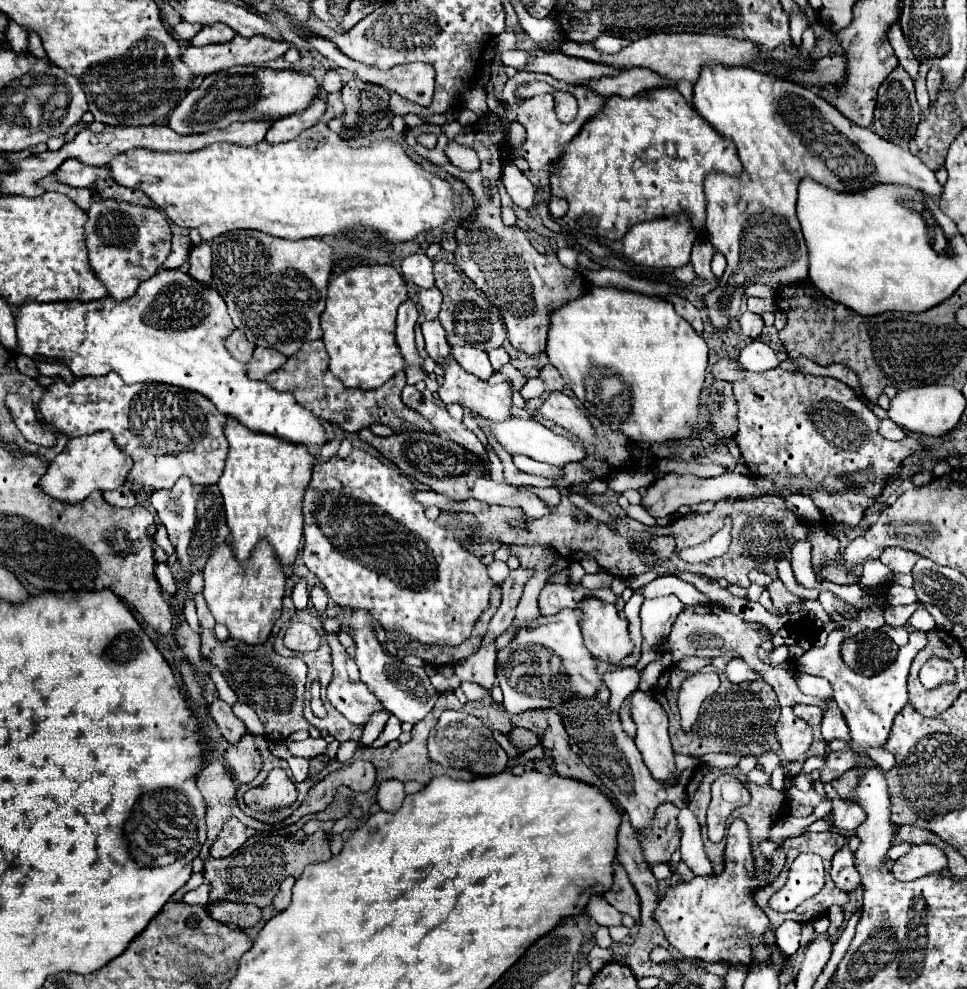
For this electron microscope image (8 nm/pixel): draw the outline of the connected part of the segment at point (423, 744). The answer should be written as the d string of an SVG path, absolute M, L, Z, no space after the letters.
M443 692L443 694L439 696L435 708L433 708L419 724L415 724L415 736L413 736L411 742L399 746L397 750L391 750L391 748L387 748L387 746L375 748L375 750L359 748L359 750L355 752L355 760L369 760L369 762L377 768L377 772L379 772L379 782L381 782L381 780L399 780L399 782L415 780L415 782L427 784L427 782L431 782L435 776L451 776L451 778L461 778L461 780L463 780L463 778L465 778L465 780L473 780L473 778L475 778L473 772L469 772L469 770L455 770L455 768L443 768L441 764L431 762L431 758L427 756L427 736L429 736L431 728L437 724L441 712L445 712L445 710L465 710L465 712L473 712L473 710L475 710L473 706L475 706L475 702L461 704L453 692Z

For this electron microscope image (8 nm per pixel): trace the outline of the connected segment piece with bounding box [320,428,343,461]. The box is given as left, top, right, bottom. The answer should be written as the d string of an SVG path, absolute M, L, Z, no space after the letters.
M335 428L335 434L337 438L333 442L327 443L321 450L320 457L321 461L328 461L329 458L332 458L337 454L337 451L341 444L341 436L343 436L343 430L341 428Z

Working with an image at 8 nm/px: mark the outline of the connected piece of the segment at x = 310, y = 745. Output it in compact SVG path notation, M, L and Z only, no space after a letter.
M307 738L303 742L287 742L287 748L293 756L301 756L301 758L317 758L321 754L325 754L327 750L327 742L325 738Z

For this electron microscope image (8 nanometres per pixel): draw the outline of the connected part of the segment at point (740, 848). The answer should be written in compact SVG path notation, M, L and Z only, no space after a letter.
M733 820L733 824L729 826L729 832L727 832L725 870L719 876L707 876L707 878L695 876L691 882L669 888L665 898L659 902L659 908L655 910L655 920L659 920L659 926L663 928L669 944L675 946L689 960L743 964L747 968L751 968L755 964L771 962L771 964L775 964L775 968L779 968L779 972L783 972L787 968L787 956L779 950L779 946L765 942L765 932L771 928L771 922L755 902L755 892L761 888L765 888L765 884L755 878L749 828L743 820Z

